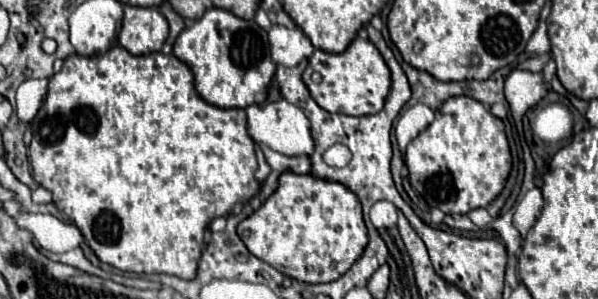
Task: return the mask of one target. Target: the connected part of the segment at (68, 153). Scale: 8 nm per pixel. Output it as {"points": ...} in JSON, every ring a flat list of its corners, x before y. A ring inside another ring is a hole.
{"points":[[111,47,111,51,99,57,69,55,63,63,63,69,55,73,49,81,49,91,43,107,33,119,33,141,29,145,29,159,33,165,33,179,53,193,55,207,67,215,67,219,79,227,87,245,93,249,101,263,113,265,129,273,167,273,181,279,193,279,197,275,197,263,201,251,205,249,205,231,215,217,229,217,231,209,237,203,247,203,257,191,259,181,255,179,257,171,257,153,255,143,247,133,245,109,221,109,209,105,195,91,195,81,191,69,175,59,175,55,151,53,151,55,131,55,123,47]]}

